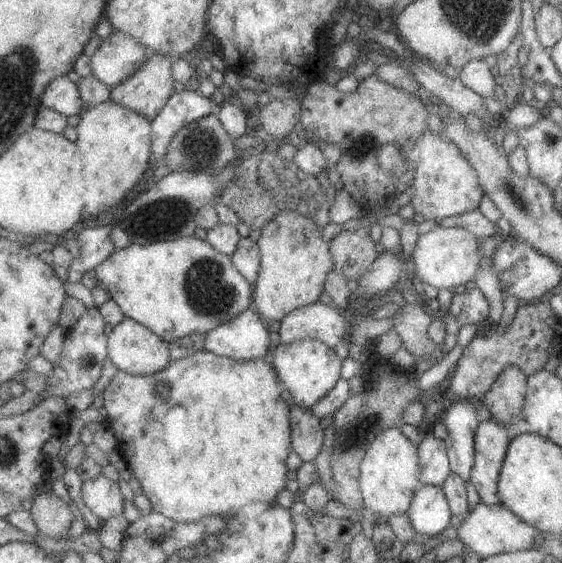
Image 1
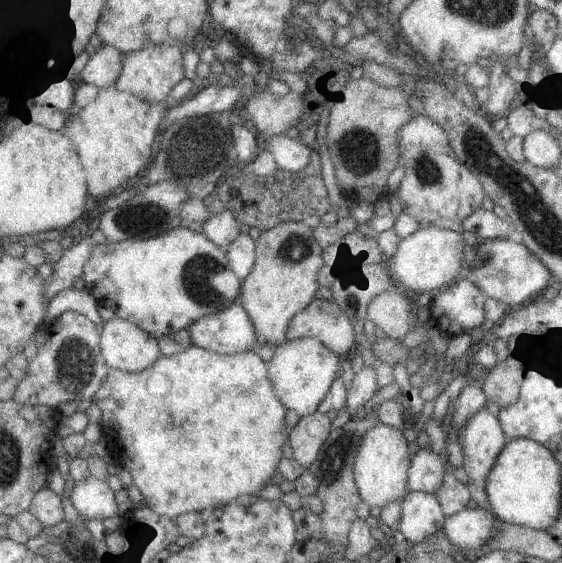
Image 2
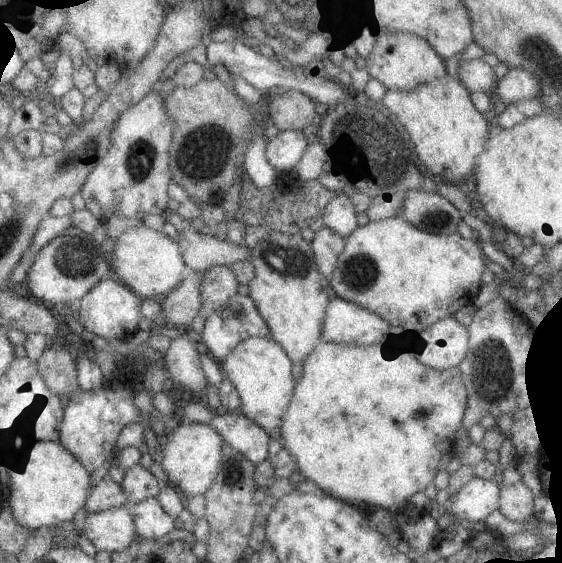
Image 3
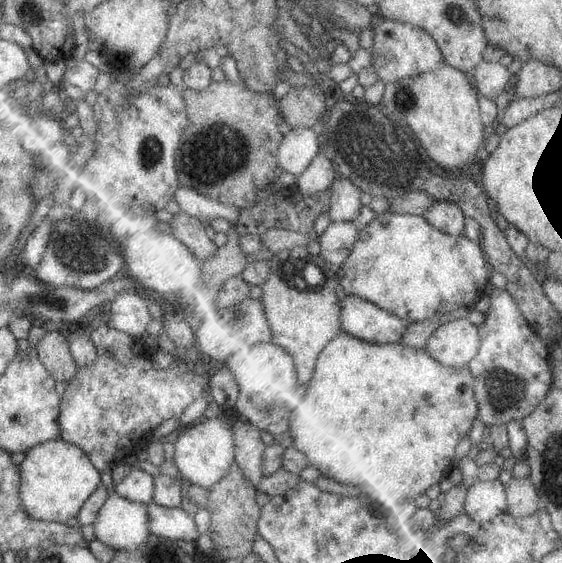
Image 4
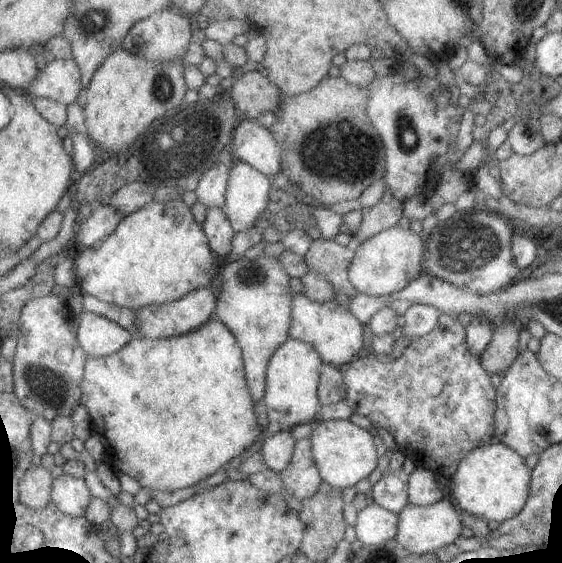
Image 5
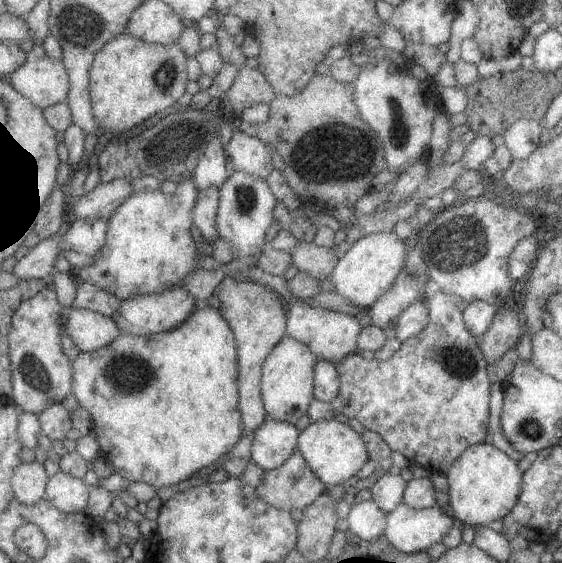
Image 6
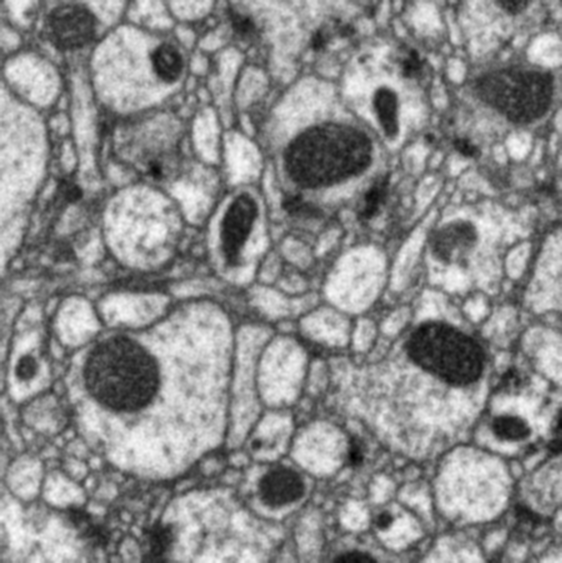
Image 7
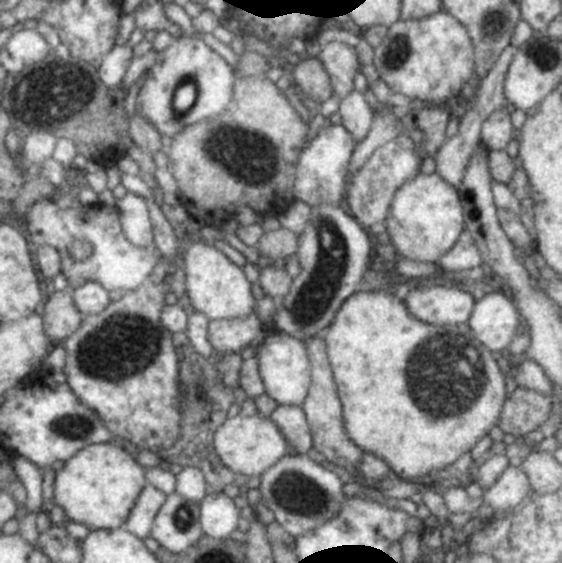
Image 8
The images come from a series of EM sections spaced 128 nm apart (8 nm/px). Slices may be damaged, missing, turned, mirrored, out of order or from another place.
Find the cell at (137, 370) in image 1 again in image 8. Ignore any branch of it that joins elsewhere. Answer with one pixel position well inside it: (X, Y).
(492, 320)

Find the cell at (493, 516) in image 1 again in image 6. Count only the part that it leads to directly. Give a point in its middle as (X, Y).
(412, 530)

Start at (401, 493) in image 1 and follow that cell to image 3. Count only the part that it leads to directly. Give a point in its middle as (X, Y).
(190, 456)

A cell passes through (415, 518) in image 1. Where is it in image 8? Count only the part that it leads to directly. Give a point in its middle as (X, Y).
(217, 515)

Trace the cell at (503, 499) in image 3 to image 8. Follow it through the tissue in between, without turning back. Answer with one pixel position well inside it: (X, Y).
(543, 474)

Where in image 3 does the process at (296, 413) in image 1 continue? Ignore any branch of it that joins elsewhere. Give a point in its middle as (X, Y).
(246, 438)

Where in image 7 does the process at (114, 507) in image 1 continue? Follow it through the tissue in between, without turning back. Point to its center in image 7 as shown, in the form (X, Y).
(65, 494)

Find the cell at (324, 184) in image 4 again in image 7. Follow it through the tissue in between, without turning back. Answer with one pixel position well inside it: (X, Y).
(237, 240)

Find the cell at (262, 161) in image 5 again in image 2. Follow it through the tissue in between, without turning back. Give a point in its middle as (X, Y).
(291, 155)

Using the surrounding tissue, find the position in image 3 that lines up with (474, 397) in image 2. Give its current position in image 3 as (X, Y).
(87, 397)

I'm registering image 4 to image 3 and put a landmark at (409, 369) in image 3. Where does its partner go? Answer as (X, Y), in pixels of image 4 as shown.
(412, 372)

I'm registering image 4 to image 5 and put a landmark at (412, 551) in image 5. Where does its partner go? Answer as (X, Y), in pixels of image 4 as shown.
(146, 548)

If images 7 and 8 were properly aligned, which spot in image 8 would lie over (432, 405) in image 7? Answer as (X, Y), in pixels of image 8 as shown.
(129, 405)

